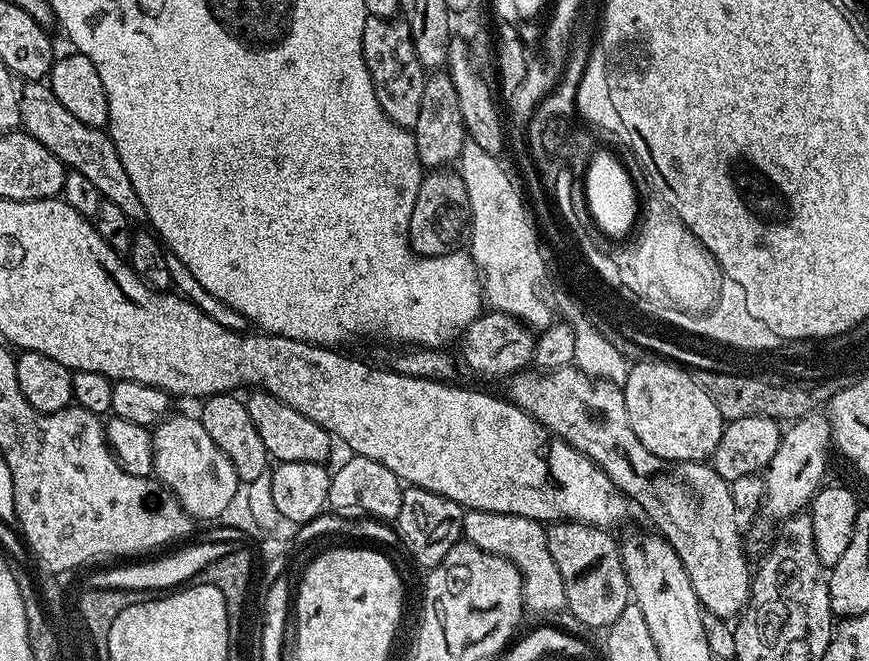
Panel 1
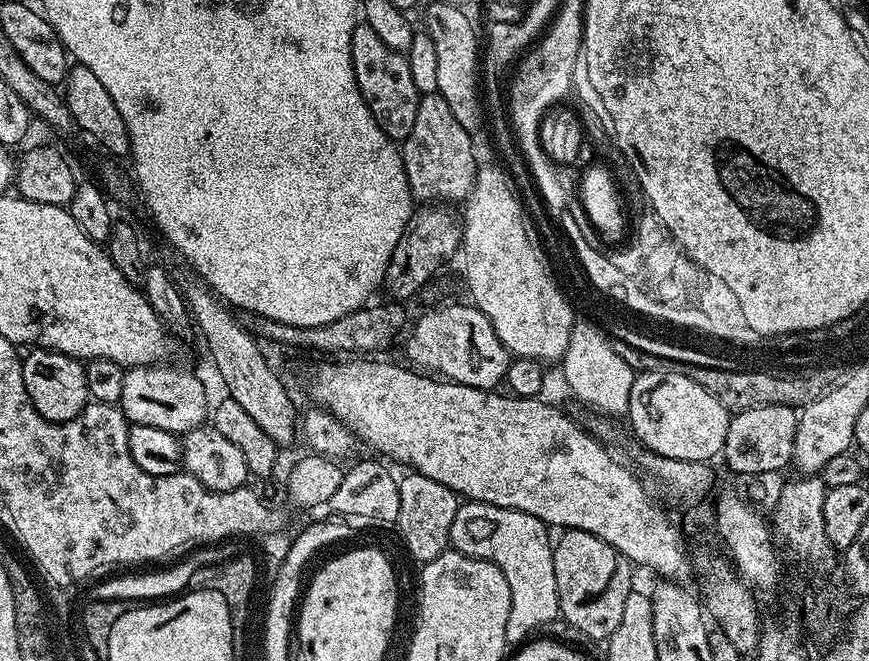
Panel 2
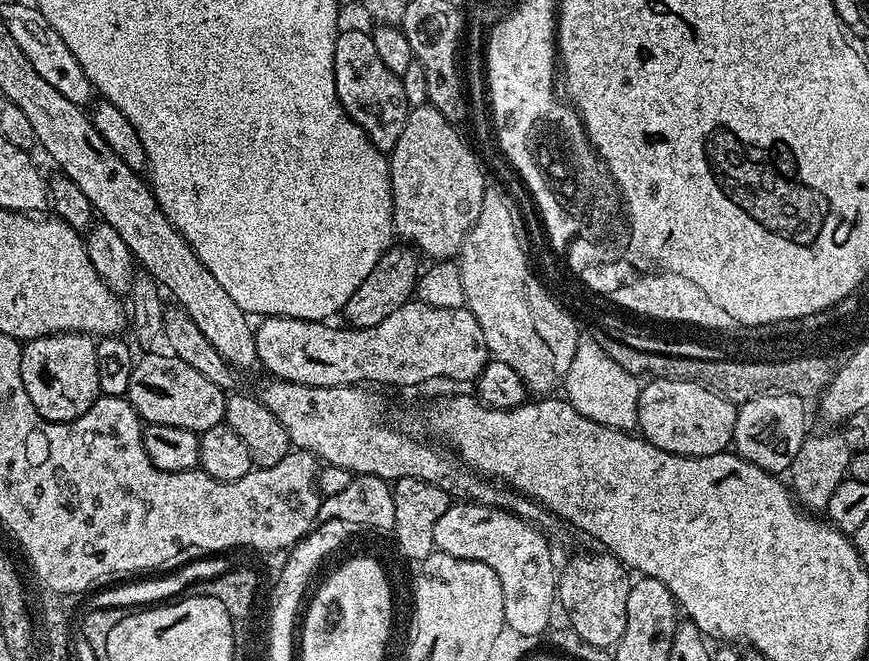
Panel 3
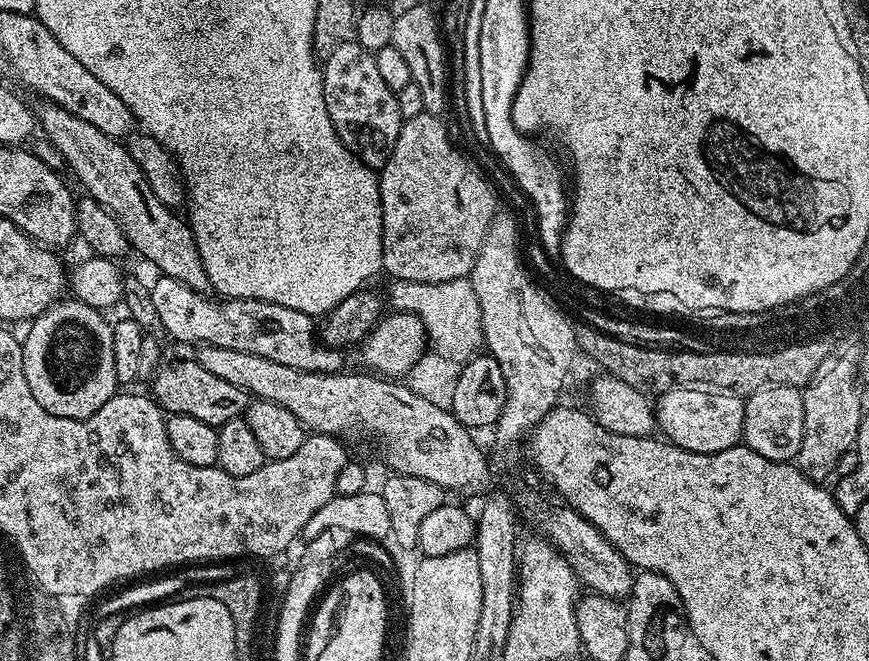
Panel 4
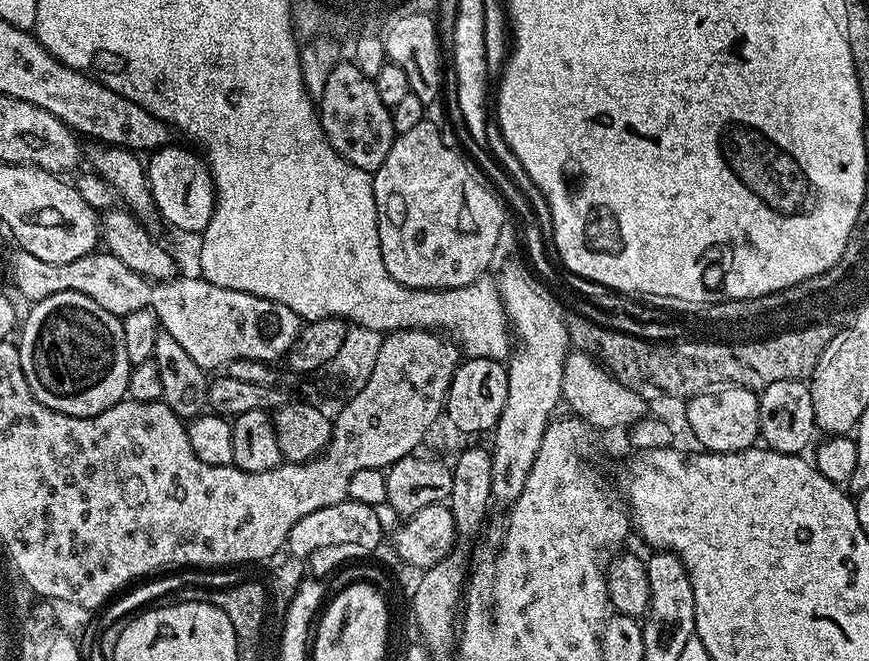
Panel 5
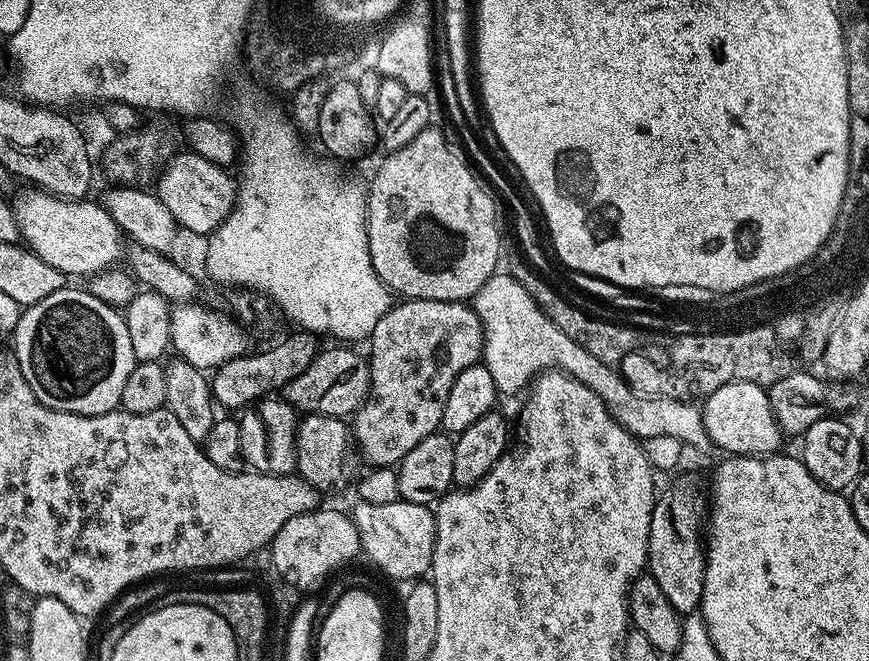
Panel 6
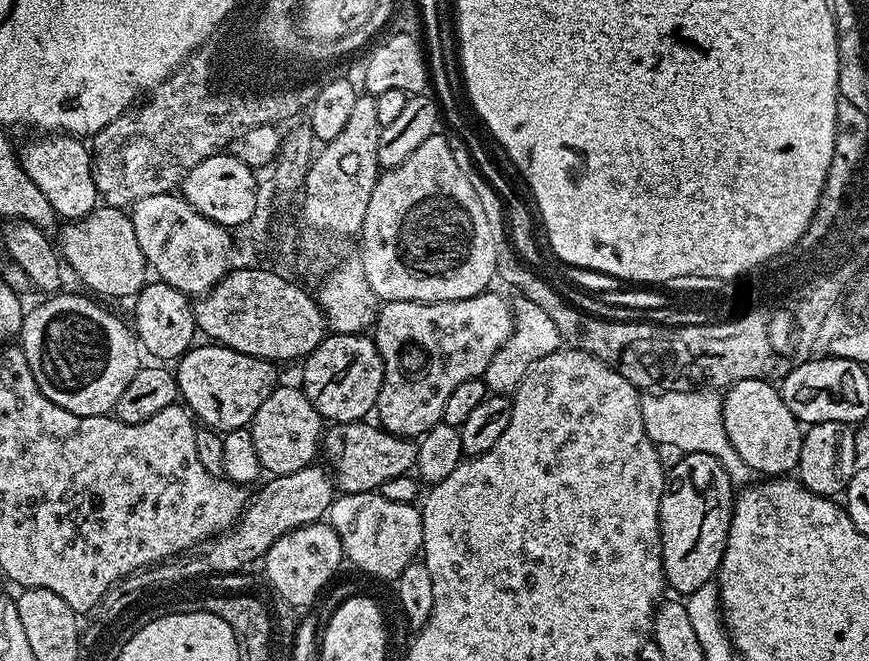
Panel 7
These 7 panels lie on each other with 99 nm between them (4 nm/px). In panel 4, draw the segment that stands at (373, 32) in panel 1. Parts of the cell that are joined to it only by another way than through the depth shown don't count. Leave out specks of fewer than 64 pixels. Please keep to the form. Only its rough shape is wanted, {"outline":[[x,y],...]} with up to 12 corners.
{"outline":[[355,39],[322,60],[326,114],[367,168],[398,142],[396,93]]}

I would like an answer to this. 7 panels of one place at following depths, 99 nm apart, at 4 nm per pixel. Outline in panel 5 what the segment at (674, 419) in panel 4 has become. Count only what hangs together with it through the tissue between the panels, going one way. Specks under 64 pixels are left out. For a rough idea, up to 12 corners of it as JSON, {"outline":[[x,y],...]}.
{"outline":[[751,388],[691,397],[688,428],[701,449],[741,452],[760,435]]}

